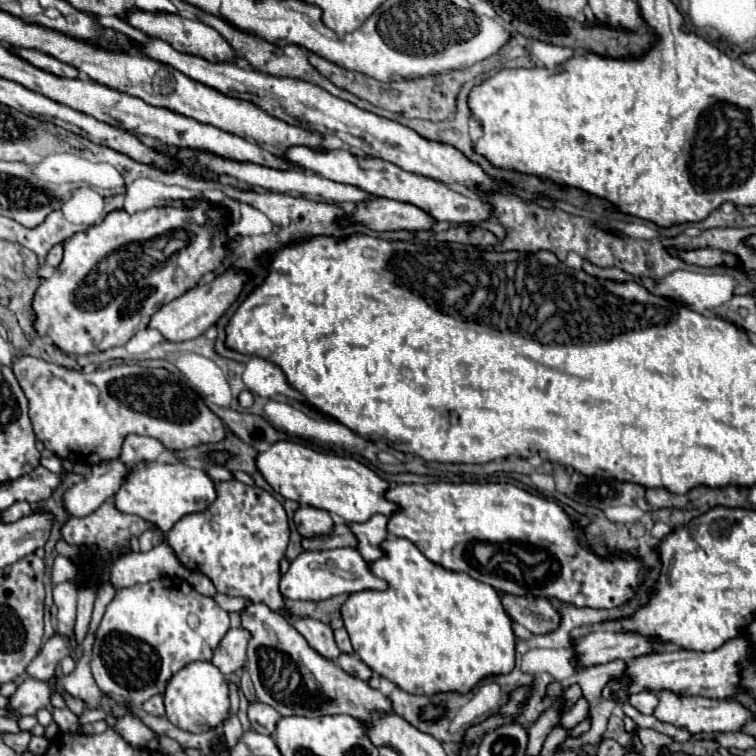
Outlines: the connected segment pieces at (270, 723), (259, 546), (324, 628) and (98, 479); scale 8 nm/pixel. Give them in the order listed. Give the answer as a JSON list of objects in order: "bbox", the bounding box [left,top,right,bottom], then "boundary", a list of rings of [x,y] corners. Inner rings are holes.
[{"bbox":[248,701,282,735],"boundary":[[[258,701],[250,703],[250,707],[248,707],[248,719],[250,719],[252,727],[262,735],[274,735],[280,717],[282,715],[274,707],[268,707]]]},{"bbox":[168,481,288,611],"boundary":[[[240,481],[216,483],[216,501],[204,513],[186,515],[168,533],[168,543],[176,557],[190,571],[204,573],[218,593],[248,597],[280,611],[284,599],[278,591],[278,565],[288,545],[288,519],[284,507],[264,489]]]},{"bbox":[290,617,340,661],"boundary":[[[290,617],[290,623],[298,629],[298,633],[308,641],[308,645],[318,651],[322,657],[334,661],[340,657],[340,649],[336,647],[334,631],[330,625],[310,619],[310,617]]]},{"bbox":[64,463,132,517],"boundary":[[[100,463],[92,467],[92,475],[66,491],[64,503],[72,517],[84,517],[96,511],[106,499],[114,497],[126,481],[132,467],[128,463]]]}]

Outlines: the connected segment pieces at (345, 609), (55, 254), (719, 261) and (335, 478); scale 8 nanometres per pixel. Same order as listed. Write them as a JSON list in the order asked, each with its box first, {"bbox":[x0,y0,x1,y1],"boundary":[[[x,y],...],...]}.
[{"bbox":[342,537,514,697],"boundary":[[[396,537],[384,541],[384,559],[372,563],[372,573],[390,583],[388,591],[360,591],[350,595],[342,605],[342,619],[354,651],[372,671],[390,679],[408,693],[432,697],[448,691],[470,693],[470,689],[474,689],[482,679],[490,675],[506,675],[514,669],[514,621],[506,613],[494,587],[468,575],[446,571],[428,561],[412,541]]]},{"bbox":[40,245,62,267],"boundary":[[[56,245],[56,247],[52,247],[48,251],[48,255],[44,257],[44,261],[42,261],[40,267],[58,267],[60,259],[62,259],[62,245]]]},{"bbox":[672,249,726,267],"boundary":[[[696,249],[696,251],[672,251],[674,255],[682,257],[686,263],[694,263],[700,267],[716,267],[716,265],[726,265],[724,263],[724,255],[720,255],[720,251],[708,251],[708,249]]]},{"bbox":[256,441,400,523],"boundary":[[[278,441],[268,451],[258,453],[256,465],[270,487],[282,497],[300,505],[324,509],[342,517],[346,523],[366,523],[376,513],[390,517],[400,509],[400,505],[386,499],[386,491],[392,485],[354,457],[320,453],[296,441]]]}]

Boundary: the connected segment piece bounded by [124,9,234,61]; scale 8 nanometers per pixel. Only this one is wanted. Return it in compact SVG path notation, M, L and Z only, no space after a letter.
M140 9L128 11L124 19L130 27L140 29L144 35L170 43L176 51L198 55L198 57L208 59L208 61L228 61L228 59L234 57L234 51L226 43L226 39L216 29L204 25L202 21L186 19L186 17L180 17L180 15L172 15L172 13L152 13L152 11L140 11Z

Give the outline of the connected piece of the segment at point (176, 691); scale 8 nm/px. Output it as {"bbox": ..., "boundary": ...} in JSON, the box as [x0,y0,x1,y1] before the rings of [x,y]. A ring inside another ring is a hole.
{"bbox":[164,661,228,733],"boundary":[[[194,661],[188,663],[184,669],[180,669],[168,683],[164,691],[164,705],[166,705],[166,717],[176,727],[190,731],[190,733],[202,733],[220,727],[228,719],[228,683],[226,677],[206,661]]]}

